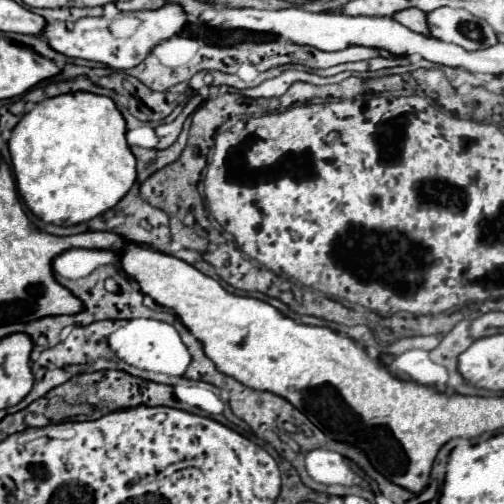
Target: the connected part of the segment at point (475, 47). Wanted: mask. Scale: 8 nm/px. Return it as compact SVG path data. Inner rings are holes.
M439 7L427 15L431 35L445 43L455 43L467 51L479 51L497 43L495 31L487 21L475 19L469 11Z

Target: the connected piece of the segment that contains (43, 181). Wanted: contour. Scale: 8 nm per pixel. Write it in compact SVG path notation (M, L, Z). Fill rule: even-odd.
M87 91L65 93L39 101L15 125L9 139L9 152L17 191L33 215L55 225L77 225L111 209L135 183L135 155L125 141L125 119L107 95Z

